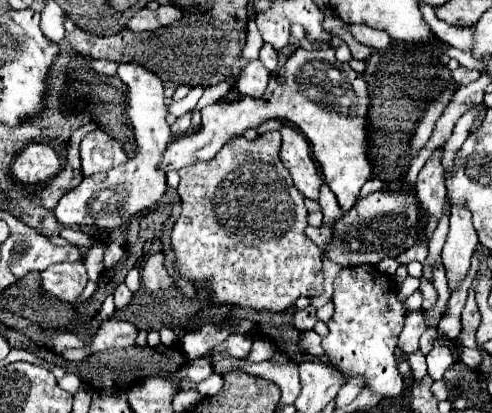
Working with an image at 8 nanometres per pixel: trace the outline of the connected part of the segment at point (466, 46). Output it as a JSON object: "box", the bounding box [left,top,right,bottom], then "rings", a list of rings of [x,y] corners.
{"box":[420,4,476,52],"rings":[[[420,4],[420,12],[424,16],[424,20],[428,20],[428,24],[436,30],[436,36],[440,40],[444,40],[446,44],[454,46],[454,48],[460,48],[464,52],[470,52],[472,50],[472,44],[474,44],[474,36],[476,36],[476,28],[454,28],[442,20],[436,18],[434,14],[434,8],[432,6],[426,6],[426,4]]]}

